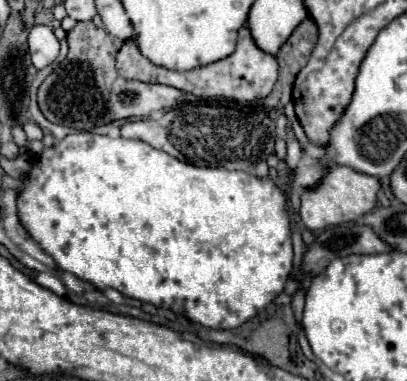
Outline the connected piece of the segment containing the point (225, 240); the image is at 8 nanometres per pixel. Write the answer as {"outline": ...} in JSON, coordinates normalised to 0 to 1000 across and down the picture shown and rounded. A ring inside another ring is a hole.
{"outline":[[[226,346],[172,352],[147,367],[128,394],[108,394],[84,425],[69,462],[59,462],[59,499],[44,520],[44,562],[49,583],[69,604],[69,614],[133,672],[143,698],[162,714],[187,719],[192,730],[231,745],[236,756],[280,756],[295,772],[369,793],[378,803],[413,808],[432,824],[452,824],[472,845],[486,845],[506,861],[526,866],[570,866],[595,856],[604,840],[629,829],[654,798],[663,798],[693,761],[717,714],[717,614],[713,614],[713,567],[708,567],[708,504],[693,483],[673,483],[668,467],[619,467],[609,451],[590,446],[550,446],[550,441],[486,441],[457,425],[423,415],[418,404],[373,388],[344,367],[305,367],[305,362],[265,362]]]}

